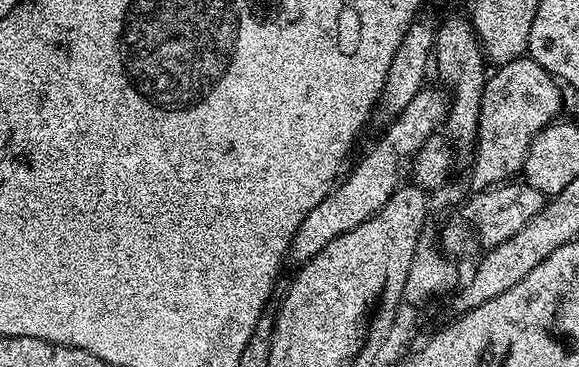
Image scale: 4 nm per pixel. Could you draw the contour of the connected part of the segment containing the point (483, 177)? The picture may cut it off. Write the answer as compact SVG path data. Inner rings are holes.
M528 56L517 57L514 60L503 62L493 76L485 80L482 103L479 109L479 131L474 145L476 159L472 169L472 189L483 192L509 180L514 173L523 170L525 151L532 141L532 137L545 126L551 124L560 114L562 95L558 89L559 84L542 66Z

